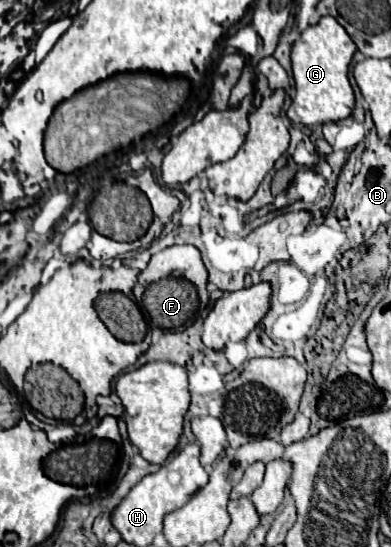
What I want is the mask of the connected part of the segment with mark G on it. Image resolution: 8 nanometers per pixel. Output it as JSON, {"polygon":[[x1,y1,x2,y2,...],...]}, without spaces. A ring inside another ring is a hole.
{"polygon":[[323,16,319,24,309,26,301,38,293,44,293,76,295,76,295,98,286,111,295,124,315,126,327,120,343,120,351,116,355,108,355,94,349,84,349,64,355,54,355,42,349,38,345,28,333,18]]}

